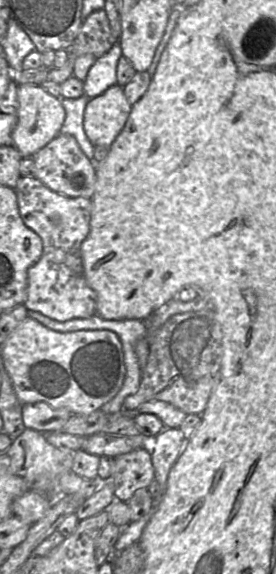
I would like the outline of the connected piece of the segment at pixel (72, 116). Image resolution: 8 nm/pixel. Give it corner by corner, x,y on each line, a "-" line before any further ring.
84,94
75,99
61,98
66,116
60,134
72,135
77,140
83,153
92,160
95,146
86,136
83,126
85,107
90,99

